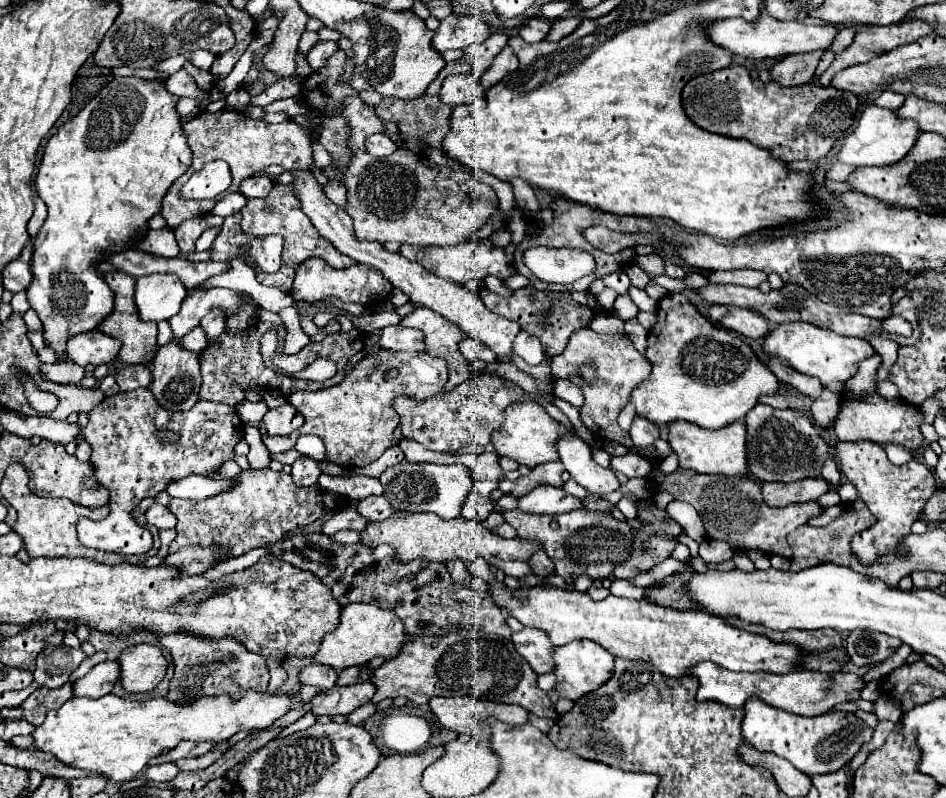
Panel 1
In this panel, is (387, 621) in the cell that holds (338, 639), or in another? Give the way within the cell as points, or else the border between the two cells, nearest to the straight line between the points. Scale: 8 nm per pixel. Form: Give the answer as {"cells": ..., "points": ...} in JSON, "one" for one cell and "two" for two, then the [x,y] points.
{"cells":"one","points":[[363,628]]}

